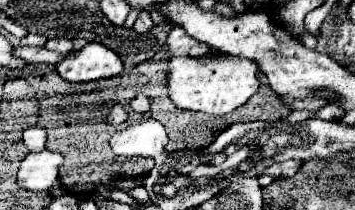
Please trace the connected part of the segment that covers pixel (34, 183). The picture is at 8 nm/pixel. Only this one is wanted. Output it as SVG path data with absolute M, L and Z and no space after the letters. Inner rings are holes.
M51 150L29 152L19 166L17 182L27 190L47 192L53 184L57 184L57 172L61 162L63 156Z

